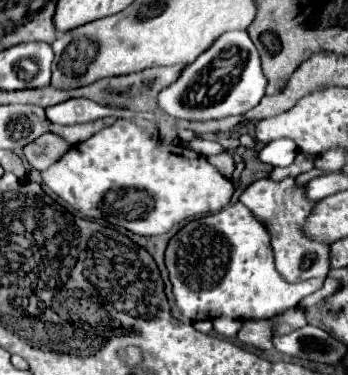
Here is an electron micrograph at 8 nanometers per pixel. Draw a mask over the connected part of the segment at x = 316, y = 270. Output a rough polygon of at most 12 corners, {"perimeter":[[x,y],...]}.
{"perimeter":[[294,178],[252,182],[240,196],[272,234],[288,280],[326,276],[330,244],[306,238],[314,210]]}

